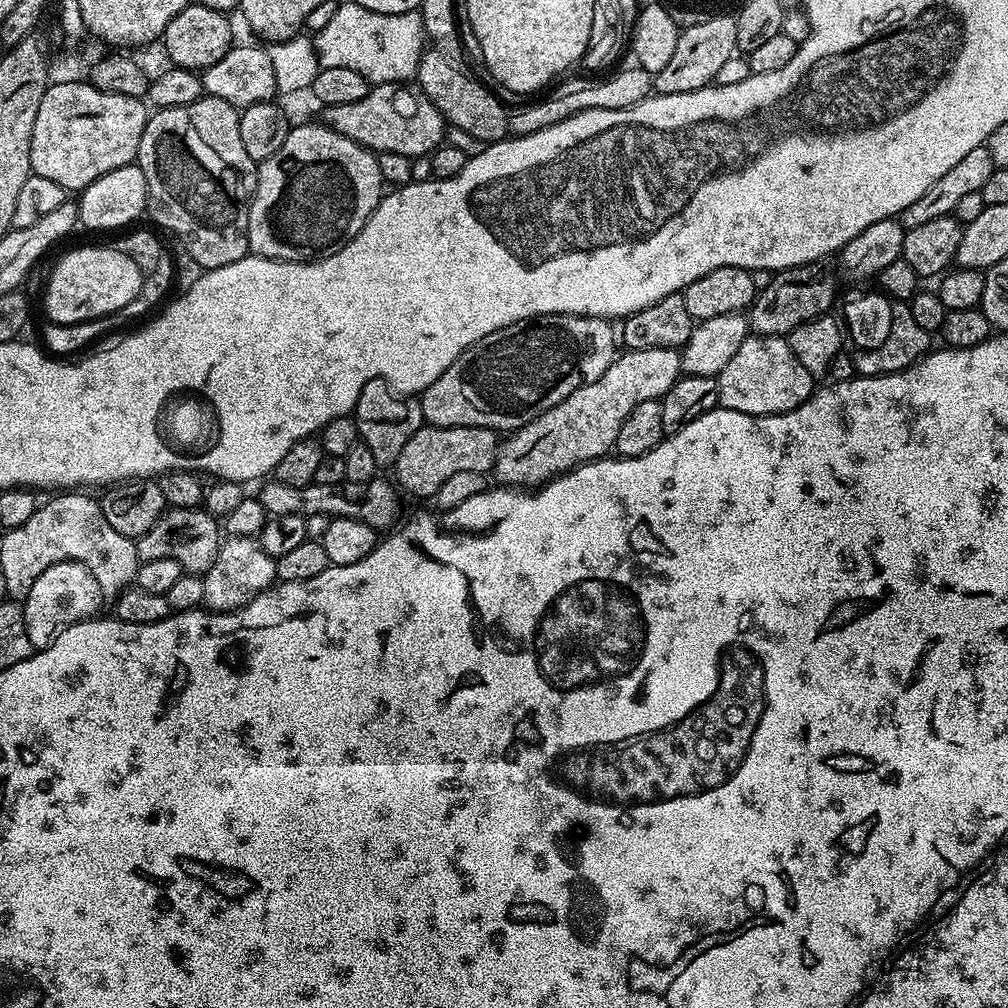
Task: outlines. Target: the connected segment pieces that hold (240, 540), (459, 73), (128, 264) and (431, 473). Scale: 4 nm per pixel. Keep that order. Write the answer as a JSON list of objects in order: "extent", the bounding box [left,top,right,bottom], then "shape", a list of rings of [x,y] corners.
[{"extent":[203,536,277,612],"shape":[[[234,536],[225,539],[218,550],[218,558],[210,566],[210,570],[203,573],[204,581],[204,604],[213,612],[235,612],[245,608],[252,599],[260,592],[265,592],[277,583],[276,579],[276,561],[262,550],[259,539],[251,536]]]},{"extent":[415,50,509,146],"shape":[[[426,50],[418,62],[415,83],[425,98],[444,115],[445,121],[451,127],[470,134],[476,140],[481,140],[485,146],[505,139],[509,135],[509,109],[504,109],[503,102],[484,85],[483,79],[472,74],[467,76],[460,66],[443,52]]]},{"extent":[44,246,144,324],"shape":[[[114,246],[108,248],[76,248],[68,252],[56,264],[52,277],[48,280],[48,289],[44,292],[44,308],[48,311],[47,319],[53,324],[81,324],[84,320],[97,320],[99,316],[112,316],[122,306],[134,302],[142,286],[144,276],[138,266],[118,251]]]},{"extent":[394,424,501,496],"shape":[[[433,424],[410,434],[410,442],[402,446],[394,465],[395,483],[405,488],[412,496],[432,496],[443,484],[451,482],[455,476],[467,472],[491,473],[496,466],[496,455],[500,452],[501,437],[492,428],[478,426],[446,426],[439,428]]]}]

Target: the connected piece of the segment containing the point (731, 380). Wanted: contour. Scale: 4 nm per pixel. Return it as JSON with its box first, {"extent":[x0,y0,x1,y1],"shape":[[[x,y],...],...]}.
{"extent":[715,335,814,416],"shape":[[[748,335],[715,379],[719,407],[751,416],[781,416],[802,406],[814,391],[814,377],[794,358],[794,350],[782,336]]]}

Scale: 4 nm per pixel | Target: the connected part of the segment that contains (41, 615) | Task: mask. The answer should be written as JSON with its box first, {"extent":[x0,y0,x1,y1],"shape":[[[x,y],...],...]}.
{"extent":[22,560,106,649],"shape":[[[67,560],[47,567],[22,602],[26,632],[33,649],[46,649],[64,628],[97,617],[103,602],[106,602],[106,597],[97,579],[81,563]]]}

